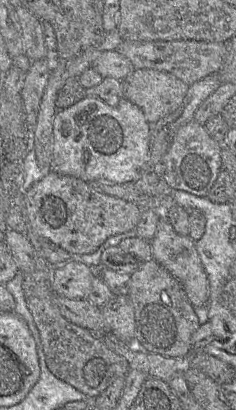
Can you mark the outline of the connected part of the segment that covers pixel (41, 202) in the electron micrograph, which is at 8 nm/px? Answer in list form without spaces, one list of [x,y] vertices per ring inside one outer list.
[[[50,170],[24,194],[29,229],[40,239],[47,239],[72,256],[95,252],[108,238],[135,230],[142,208],[105,194],[90,183]]]

